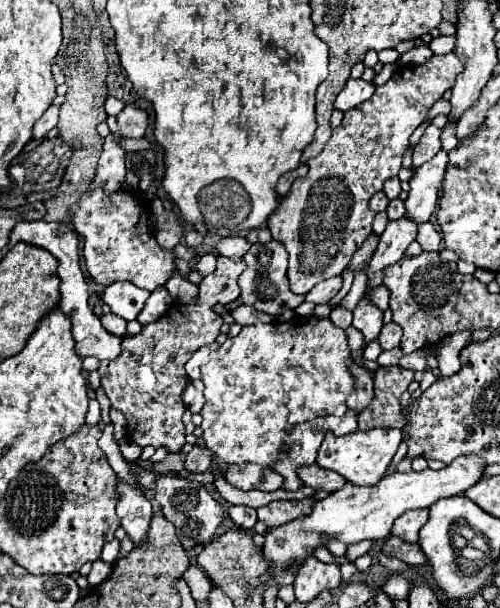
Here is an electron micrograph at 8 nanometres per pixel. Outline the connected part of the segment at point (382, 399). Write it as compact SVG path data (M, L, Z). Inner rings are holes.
M379 366L375 370L375 396L359 414L359 430L371 428L403 428L405 416L399 408L399 398L413 382L413 370L401 366Z

